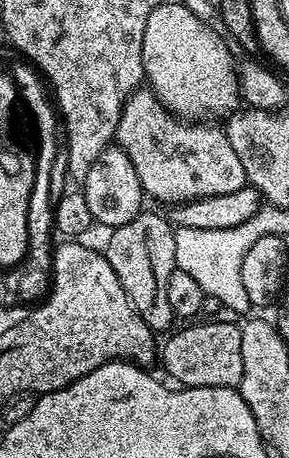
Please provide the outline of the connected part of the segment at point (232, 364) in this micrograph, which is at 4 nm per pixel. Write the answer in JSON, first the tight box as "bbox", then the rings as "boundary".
{"bbox":[161,320,243,388],"boundary":[[[199,320],[194,324],[184,325],[187,326],[184,330],[176,329],[164,346],[162,343],[161,362],[163,358],[163,366],[167,369],[168,376],[176,378],[180,387],[238,388],[241,384],[243,365],[239,326],[236,323],[215,321],[219,320]]]}

